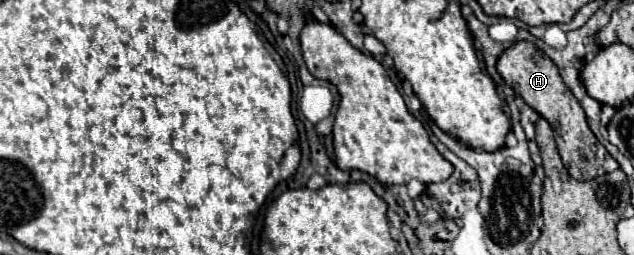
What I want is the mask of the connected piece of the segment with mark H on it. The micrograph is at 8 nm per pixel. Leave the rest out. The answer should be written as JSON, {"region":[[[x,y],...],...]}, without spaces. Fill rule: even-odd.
{"region":[[[516,41],[512,47],[508,47],[498,59],[498,73],[514,89],[516,95],[524,97],[524,101],[532,109],[536,109],[542,117],[550,121],[550,125],[554,127],[554,137],[556,137],[560,157],[570,177],[578,181],[588,181],[588,179],[594,179],[598,175],[618,169],[618,161],[606,151],[602,143],[598,143],[598,139],[590,131],[586,113],[582,111],[582,105],[578,103],[578,99],[562,81],[556,63],[550,57],[546,57],[534,43]]]}

